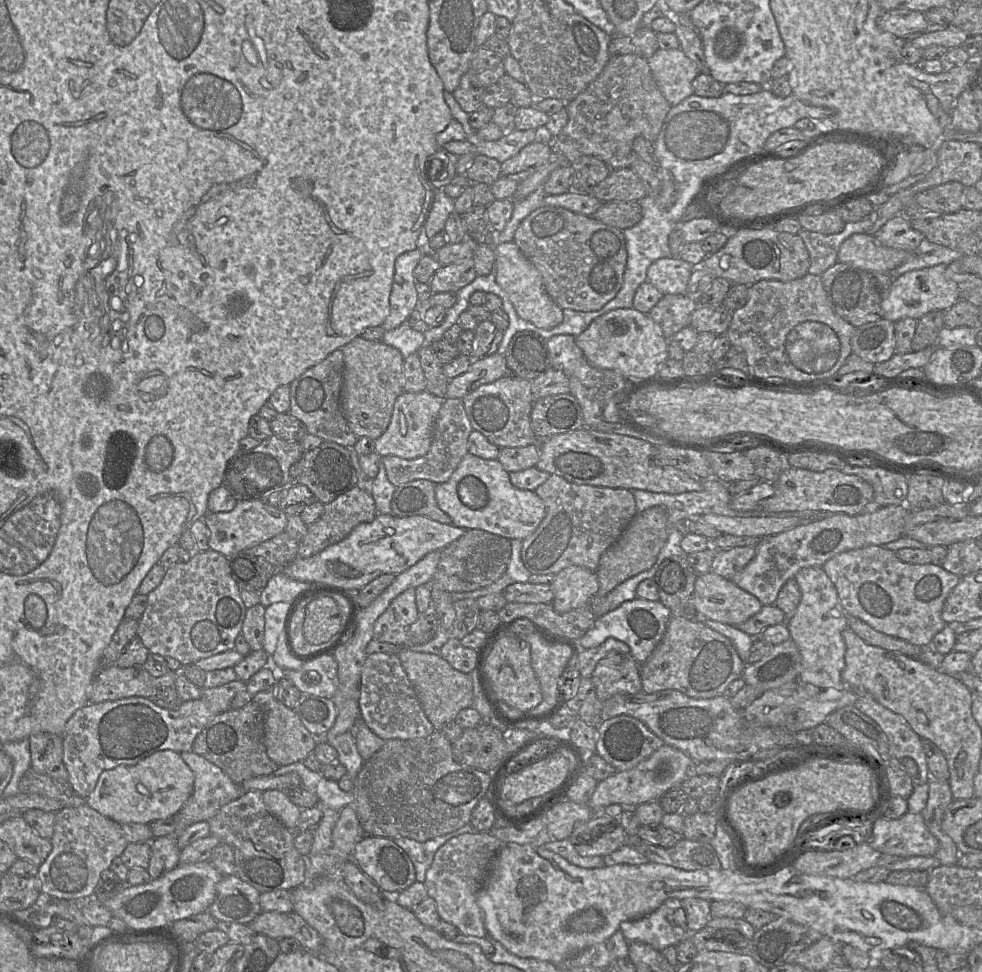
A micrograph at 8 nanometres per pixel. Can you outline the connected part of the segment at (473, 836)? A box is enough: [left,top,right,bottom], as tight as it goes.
[424,832,505,937]

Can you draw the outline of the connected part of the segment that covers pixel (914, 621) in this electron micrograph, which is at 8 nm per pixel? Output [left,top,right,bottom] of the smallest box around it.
[822,545,961,646]

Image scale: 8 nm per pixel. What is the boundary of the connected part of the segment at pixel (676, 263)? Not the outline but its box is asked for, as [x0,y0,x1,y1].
[647,257,694,295]

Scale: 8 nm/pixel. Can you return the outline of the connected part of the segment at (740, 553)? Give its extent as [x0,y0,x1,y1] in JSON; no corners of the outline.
[711,547,755,580]

